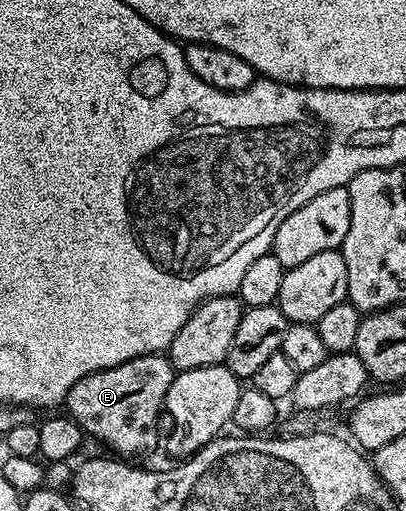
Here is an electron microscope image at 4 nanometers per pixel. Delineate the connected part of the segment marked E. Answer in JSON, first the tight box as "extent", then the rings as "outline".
{"extent":[64,352,175,458],"outline":[[[152,352],[131,358],[114,368],[79,378],[65,395],[64,411],[85,431],[86,437],[102,440],[121,458],[141,456],[157,444],[157,419],[163,416],[167,390],[175,375],[168,355]]]}

